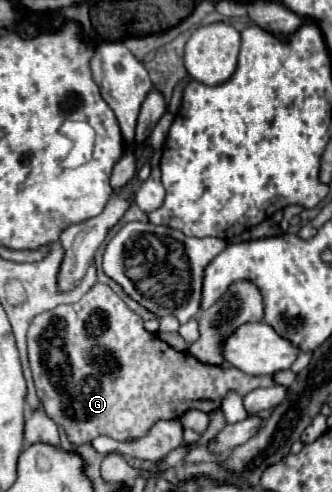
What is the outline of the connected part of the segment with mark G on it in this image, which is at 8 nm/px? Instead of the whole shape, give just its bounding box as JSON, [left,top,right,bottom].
[27,283,273,445]

